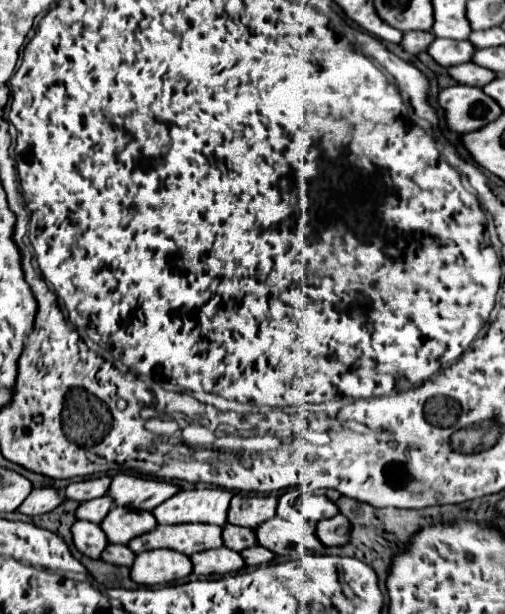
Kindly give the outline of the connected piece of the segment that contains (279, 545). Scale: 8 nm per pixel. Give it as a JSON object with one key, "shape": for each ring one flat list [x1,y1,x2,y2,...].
{"shape":[[276,516,256,526,254,534,260,546,268,548,278,556,294,556,296,550,322,550,322,542,318,542,318,538,308,538,308,534,316,534,316,526,310,522,294,526]]}

